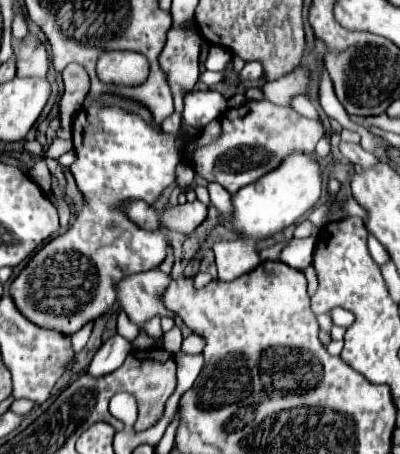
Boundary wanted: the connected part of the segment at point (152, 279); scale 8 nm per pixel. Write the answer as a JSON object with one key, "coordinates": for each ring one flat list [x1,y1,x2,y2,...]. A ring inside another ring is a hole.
{"coordinates":[[158,268,148,272,136,272,126,278,122,278,116,284,116,296,122,304,124,312,136,326,144,326,152,316,177,317,177,314,162,306,160,294,166,290,166,286,172,282,172,274,164,274]]}

